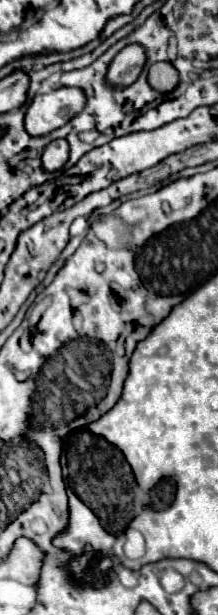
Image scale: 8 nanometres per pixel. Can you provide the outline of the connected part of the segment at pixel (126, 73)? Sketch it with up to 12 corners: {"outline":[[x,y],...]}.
{"outline":[[129,44],[113,58],[107,80],[129,86],[139,78],[145,48]]}

